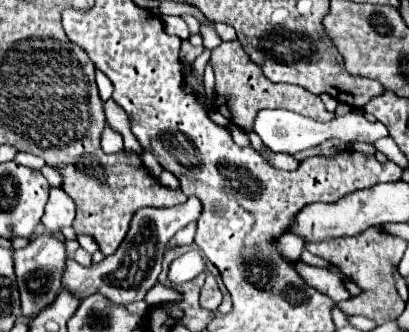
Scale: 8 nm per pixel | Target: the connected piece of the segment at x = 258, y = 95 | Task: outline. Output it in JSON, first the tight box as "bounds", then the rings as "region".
{"bounds":[209,41,335,129],"region":[[[229,41],[221,43],[211,51],[209,59],[213,73],[215,73],[215,109],[223,113],[231,123],[251,129],[253,115],[259,109],[288,109],[301,113],[305,117],[311,117],[315,121],[331,121],[335,115],[329,113],[321,101],[319,95],[313,95],[311,91],[305,91],[303,87],[297,85],[287,85],[287,83],[273,83],[269,81],[263,71],[249,59],[249,55],[243,51],[239,41]]]}

